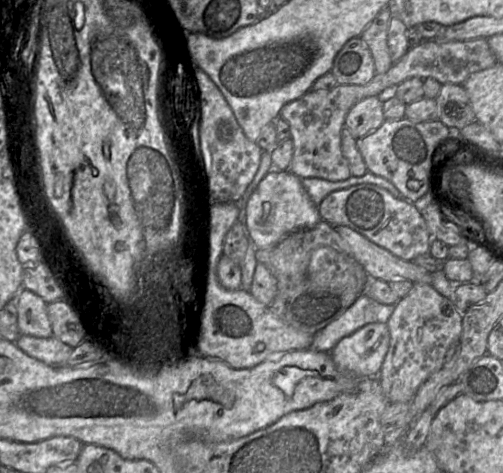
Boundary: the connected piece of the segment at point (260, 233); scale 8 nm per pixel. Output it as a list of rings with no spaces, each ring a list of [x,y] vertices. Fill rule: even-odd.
[[[272,169],[261,180],[246,204],[246,226],[257,249],[269,248],[297,230],[315,226],[321,220],[302,180],[290,171]]]

